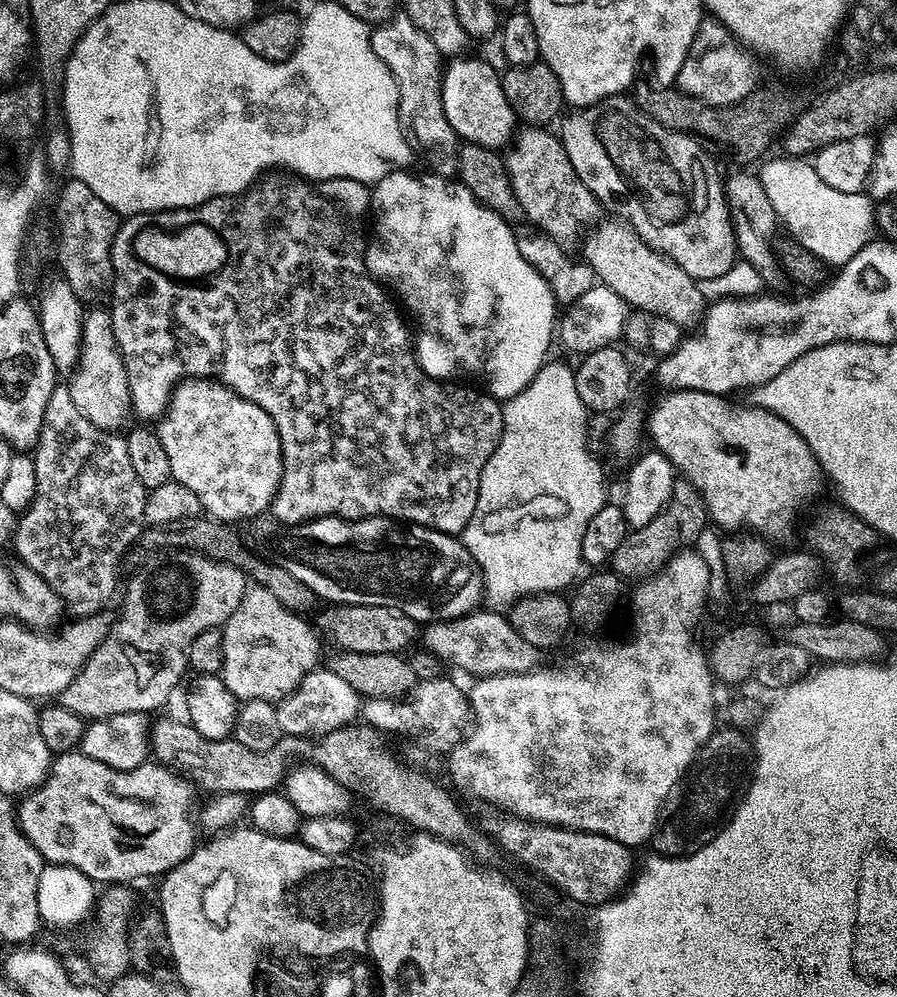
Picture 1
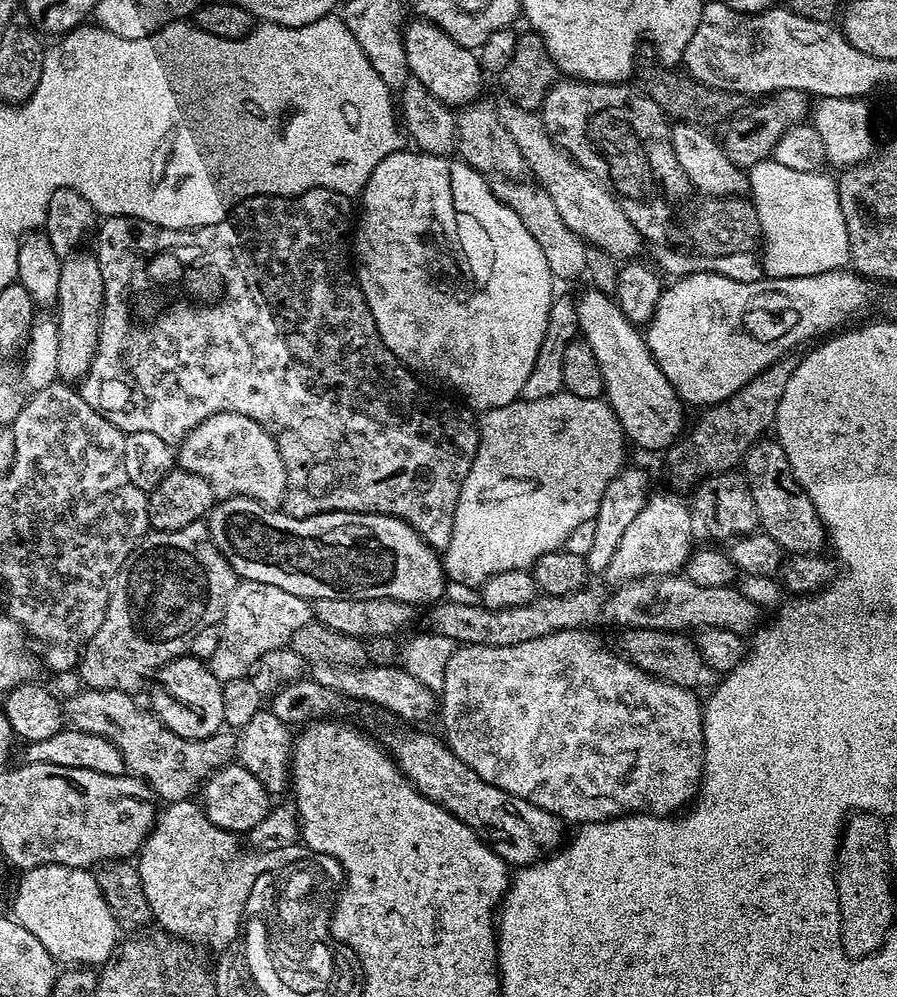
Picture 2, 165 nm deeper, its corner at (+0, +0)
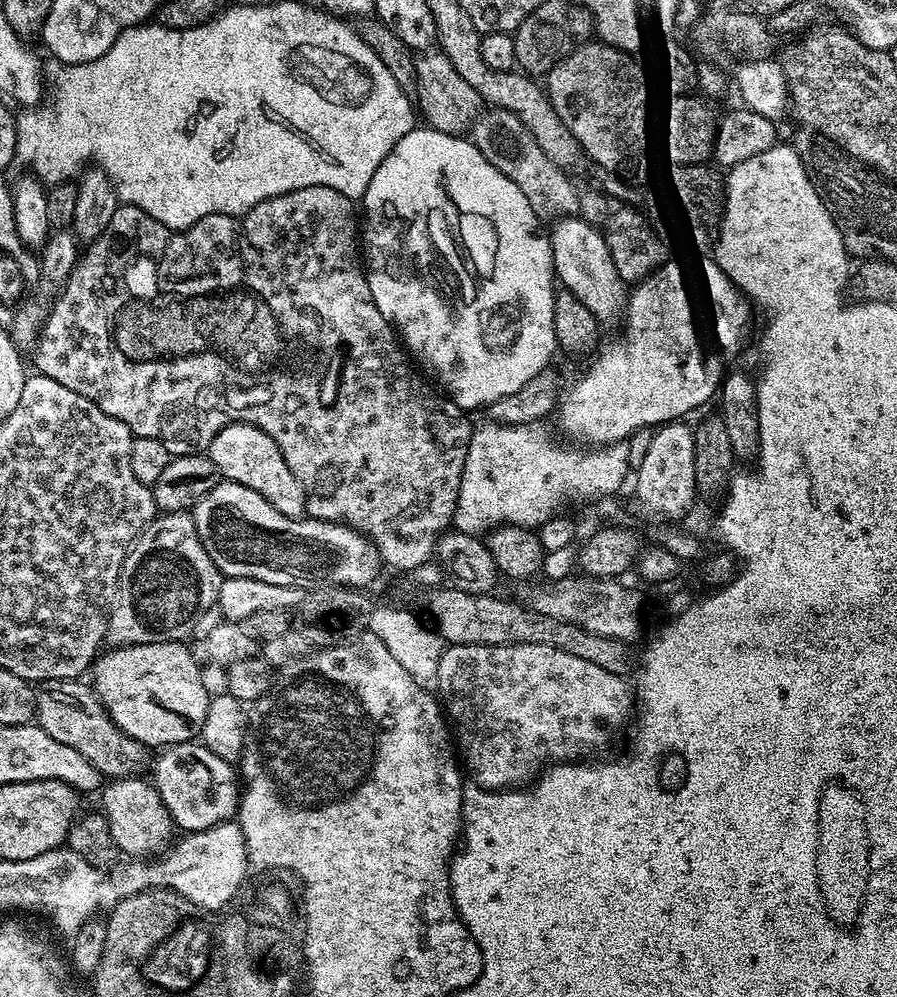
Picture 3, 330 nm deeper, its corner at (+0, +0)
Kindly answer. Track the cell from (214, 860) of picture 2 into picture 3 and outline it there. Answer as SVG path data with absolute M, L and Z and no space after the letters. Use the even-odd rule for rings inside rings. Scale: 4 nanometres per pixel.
M131 775L109 779L99 793L99 796L101 795L99 807L103 811L106 822L110 826L110 834L121 853L156 854L169 843L168 835L174 832L172 817L168 815L155 787L147 779L144 779L145 781L136 779L140 778Z

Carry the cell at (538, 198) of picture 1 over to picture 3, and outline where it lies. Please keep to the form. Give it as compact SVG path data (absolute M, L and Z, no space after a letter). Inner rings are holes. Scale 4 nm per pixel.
M424 50L415 57L414 86L415 84L414 104L418 109L419 119L434 130L463 133L481 111L482 101L478 90L474 90L474 86L470 86L470 82L466 82L462 74L454 70L454 66L450 66L450 58L446 58L444 52Z

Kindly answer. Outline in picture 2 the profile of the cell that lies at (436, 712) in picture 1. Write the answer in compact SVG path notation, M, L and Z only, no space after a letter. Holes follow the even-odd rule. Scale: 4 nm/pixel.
M315 663L310 672L311 679L319 685L332 689L341 697L348 696L356 700L364 700L380 706L404 720L424 721L438 708L438 696L428 689L403 666L378 667L370 664L359 668L338 667L336 664Z

